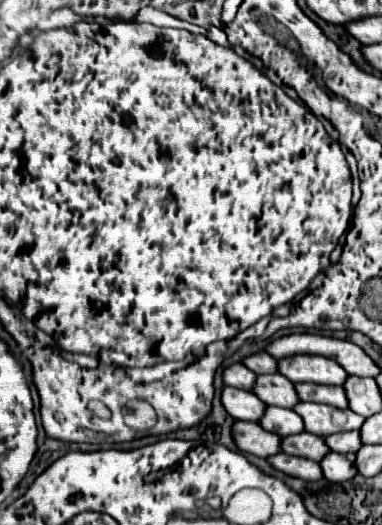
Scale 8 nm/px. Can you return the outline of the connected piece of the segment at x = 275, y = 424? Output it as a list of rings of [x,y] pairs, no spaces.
[[[268,406],[268,412],[264,420],[260,420],[260,426],[280,436],[292,436],[292,434],[304,432],[302,418],[294,410],[284,410],[278,406]]]

